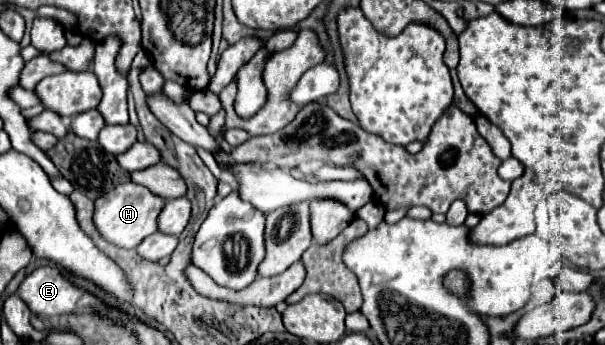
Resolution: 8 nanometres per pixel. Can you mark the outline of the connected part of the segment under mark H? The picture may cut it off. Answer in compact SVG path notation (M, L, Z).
M122 183L116 189L108 191L104 197L96 199L96 209L94 209L94 223L100 231L100 235L124 249L136 249L144 237L156 233L156 219L160 211L164 209L166 199L154 195L146 187L140 187L138 183Z

